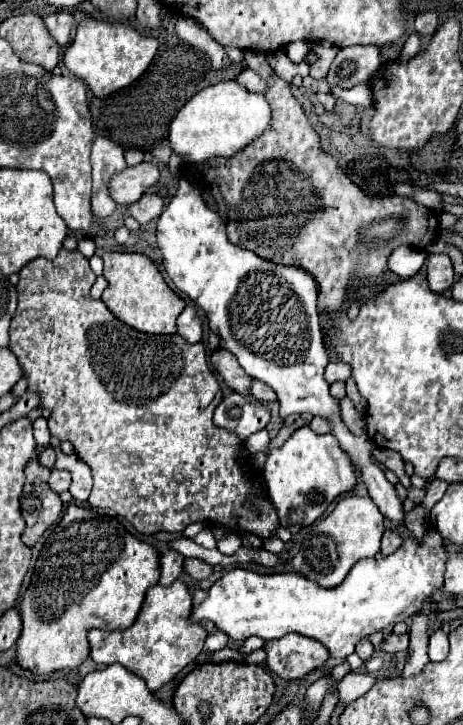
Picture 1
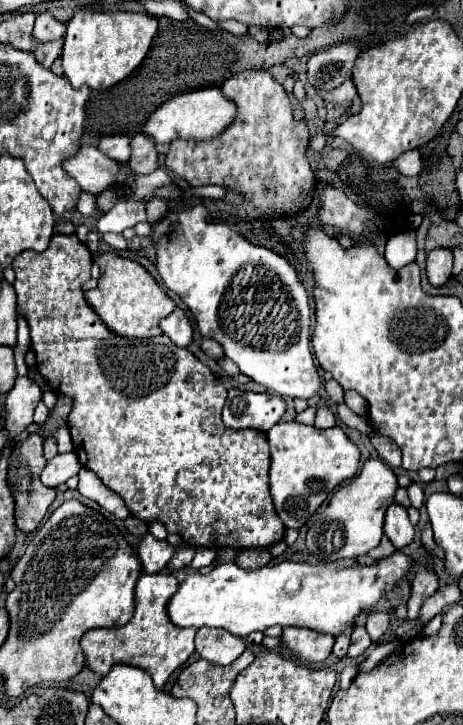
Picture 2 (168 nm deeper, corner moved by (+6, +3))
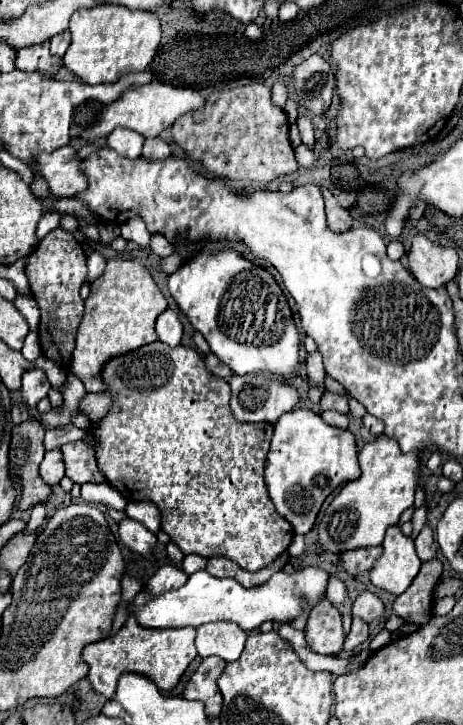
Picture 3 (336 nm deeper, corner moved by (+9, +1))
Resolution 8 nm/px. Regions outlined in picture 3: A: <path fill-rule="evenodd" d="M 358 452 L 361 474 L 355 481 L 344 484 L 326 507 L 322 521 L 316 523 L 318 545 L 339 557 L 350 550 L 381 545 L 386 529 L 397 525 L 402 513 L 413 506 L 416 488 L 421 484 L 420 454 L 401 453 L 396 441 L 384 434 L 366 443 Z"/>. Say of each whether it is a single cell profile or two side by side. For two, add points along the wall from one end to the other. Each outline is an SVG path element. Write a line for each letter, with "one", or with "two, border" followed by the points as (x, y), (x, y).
A: one

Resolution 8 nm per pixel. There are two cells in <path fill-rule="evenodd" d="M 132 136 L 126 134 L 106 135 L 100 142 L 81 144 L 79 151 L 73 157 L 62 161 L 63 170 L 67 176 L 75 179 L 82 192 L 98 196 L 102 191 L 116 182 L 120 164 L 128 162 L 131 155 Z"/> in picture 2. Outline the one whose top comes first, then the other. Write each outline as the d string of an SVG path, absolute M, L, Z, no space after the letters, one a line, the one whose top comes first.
M126 134L106 135L96 143L99 151L118 163L128 162L131 155L132 136Z
M81 144L73 157L62 161L67 176L75 179L82 192L98 196L116 182L120 163L99 151L96 144Z

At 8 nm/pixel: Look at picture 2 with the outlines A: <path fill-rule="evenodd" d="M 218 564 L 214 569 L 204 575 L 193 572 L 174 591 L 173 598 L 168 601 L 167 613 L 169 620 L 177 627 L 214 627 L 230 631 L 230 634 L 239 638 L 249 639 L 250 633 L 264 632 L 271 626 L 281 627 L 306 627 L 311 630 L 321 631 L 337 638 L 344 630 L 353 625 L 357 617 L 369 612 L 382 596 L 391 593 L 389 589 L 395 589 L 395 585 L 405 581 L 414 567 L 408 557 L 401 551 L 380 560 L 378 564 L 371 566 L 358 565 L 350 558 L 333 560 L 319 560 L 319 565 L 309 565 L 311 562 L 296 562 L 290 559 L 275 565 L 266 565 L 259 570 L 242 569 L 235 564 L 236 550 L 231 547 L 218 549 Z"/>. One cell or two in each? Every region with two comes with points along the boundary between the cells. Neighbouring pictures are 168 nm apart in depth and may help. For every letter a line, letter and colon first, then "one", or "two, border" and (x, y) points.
A: one

